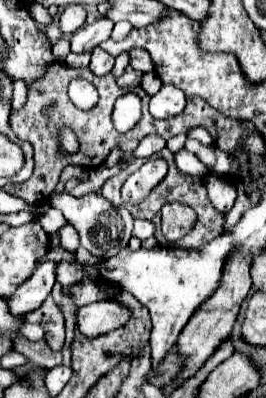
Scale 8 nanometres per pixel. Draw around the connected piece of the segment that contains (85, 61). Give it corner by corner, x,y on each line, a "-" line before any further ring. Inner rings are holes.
91,51
89,53
83,53
83,55
75,55
75,53
69,53
65,63
71,65
71,67
87,67
89,65
89,59
91,59

